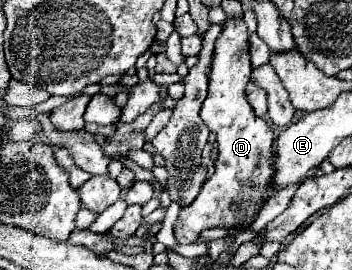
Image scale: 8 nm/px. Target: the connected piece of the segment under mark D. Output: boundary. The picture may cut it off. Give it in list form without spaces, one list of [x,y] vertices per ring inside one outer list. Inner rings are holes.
[[[226,20],[224,30],[216,40],[216,50],[210,70],[208,98],[202,104],[200,118],[216,134],[218,160],[214,174],[202,186],[198,198],[180,210],[174,224],[178,244],[194,244],[208,228],[238,230],[252,224],[266,198],[270,174],[274,172],[274,132],[270,124],[258,118],[246,100],[246,84],[250,82],[250,56],[248,56],[248,30],[244,20]],[[232,206],[238,206],[234,212]]]

